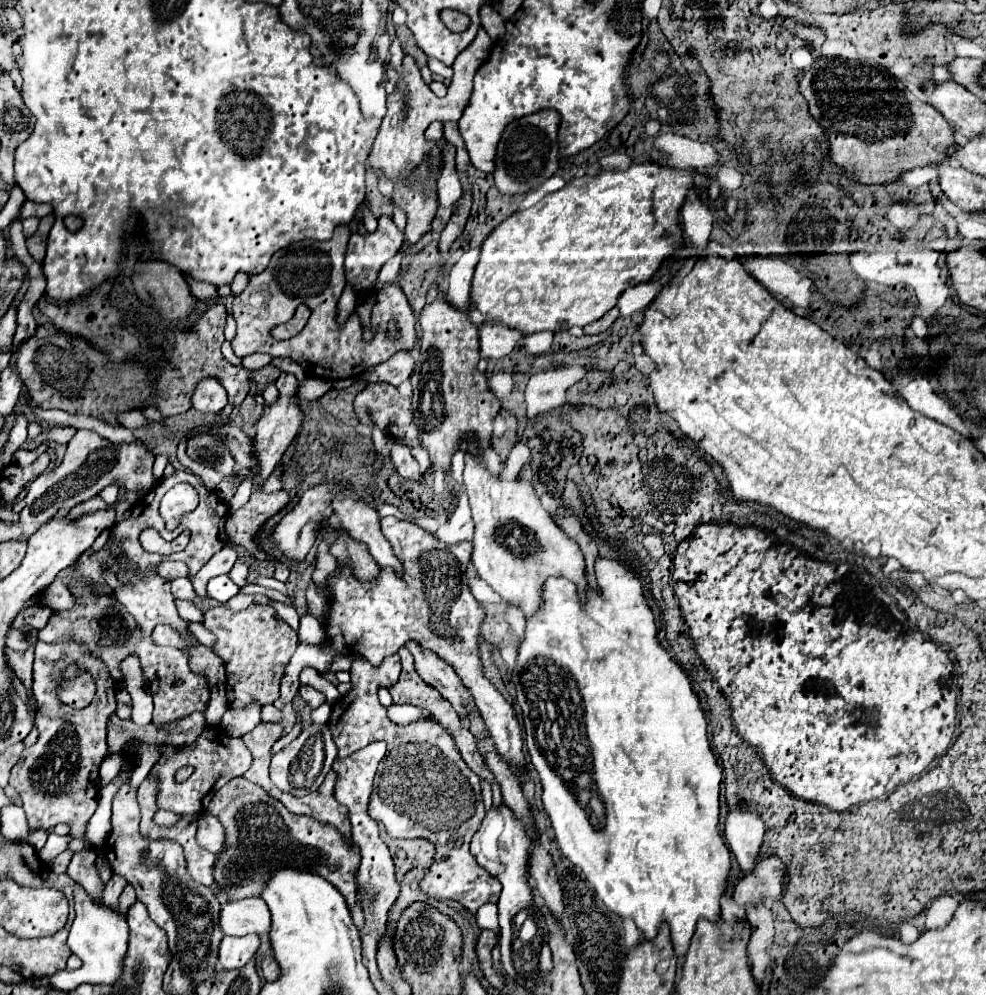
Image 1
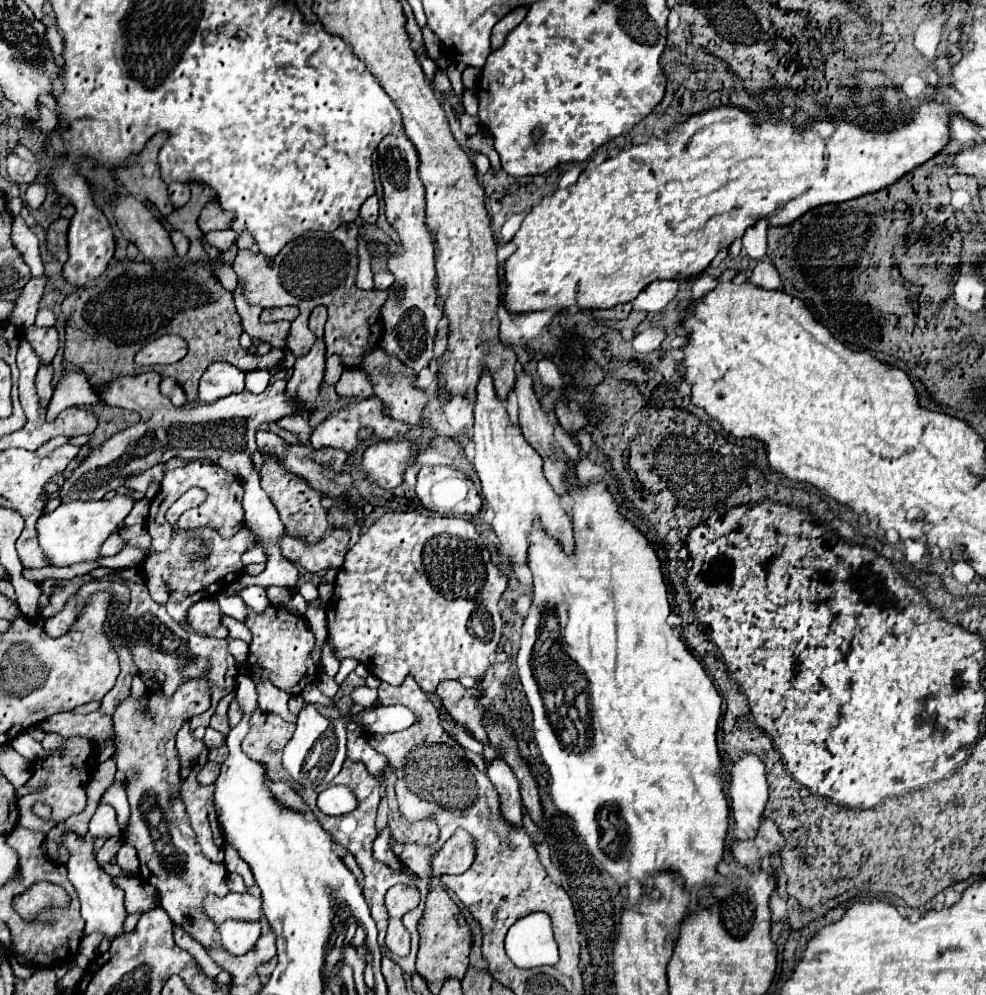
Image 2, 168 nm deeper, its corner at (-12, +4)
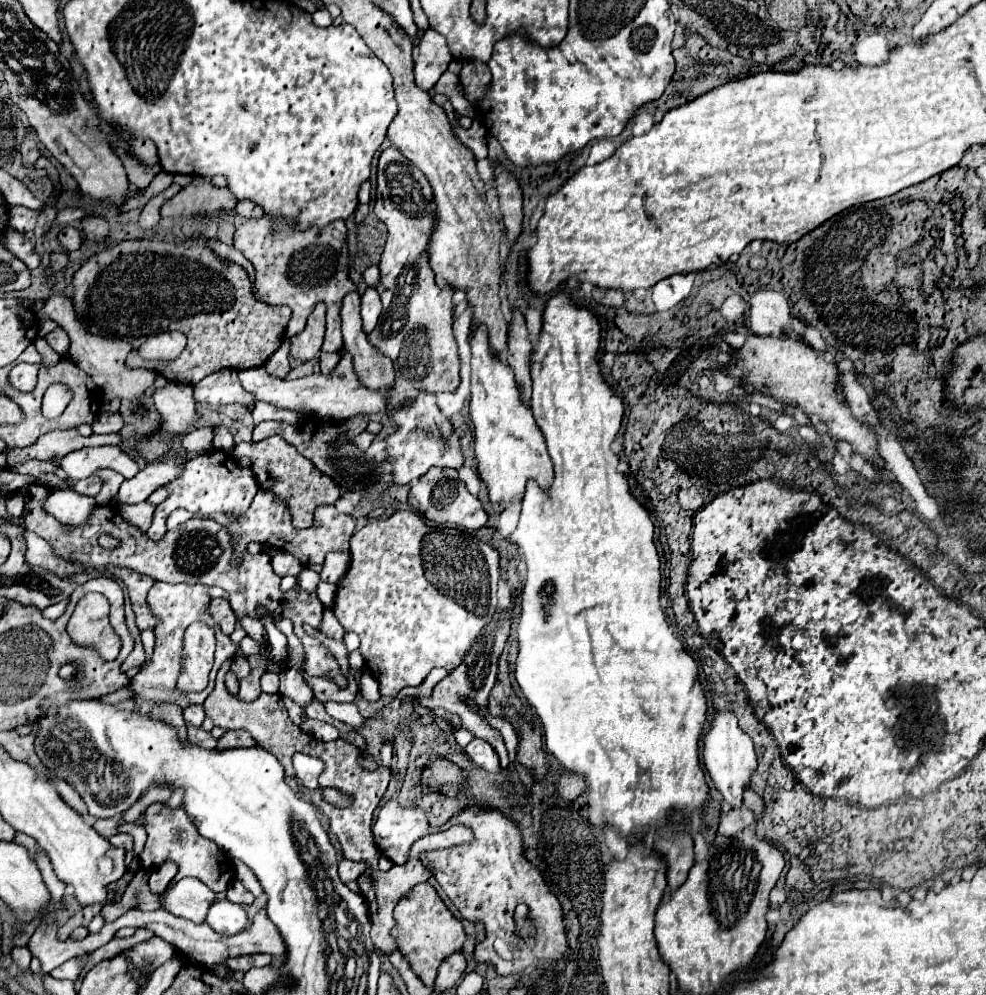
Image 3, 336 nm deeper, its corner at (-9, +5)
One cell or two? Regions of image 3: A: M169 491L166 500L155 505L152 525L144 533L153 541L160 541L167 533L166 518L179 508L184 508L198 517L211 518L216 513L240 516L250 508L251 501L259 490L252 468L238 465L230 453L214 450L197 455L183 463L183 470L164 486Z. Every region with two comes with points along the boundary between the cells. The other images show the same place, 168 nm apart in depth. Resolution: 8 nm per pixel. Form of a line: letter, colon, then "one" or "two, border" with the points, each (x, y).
A: one

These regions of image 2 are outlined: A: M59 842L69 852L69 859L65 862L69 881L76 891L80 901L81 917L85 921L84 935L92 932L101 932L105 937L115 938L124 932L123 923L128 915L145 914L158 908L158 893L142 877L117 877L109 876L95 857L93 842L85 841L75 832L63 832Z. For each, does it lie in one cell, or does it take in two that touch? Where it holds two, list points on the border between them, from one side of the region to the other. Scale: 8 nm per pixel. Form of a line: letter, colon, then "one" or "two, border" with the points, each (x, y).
A: two, border (114, 878), (113, 881), (122, 889), (124, 910), (128, 914)

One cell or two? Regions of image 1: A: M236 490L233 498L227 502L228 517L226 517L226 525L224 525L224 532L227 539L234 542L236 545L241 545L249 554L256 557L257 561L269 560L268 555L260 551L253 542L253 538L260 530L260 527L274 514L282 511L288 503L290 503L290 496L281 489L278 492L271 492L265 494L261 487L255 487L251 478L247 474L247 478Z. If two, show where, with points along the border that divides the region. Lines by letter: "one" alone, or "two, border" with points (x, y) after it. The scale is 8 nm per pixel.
A: two, border (254, 486), (247, 501), (241, 507), (229, 513)

